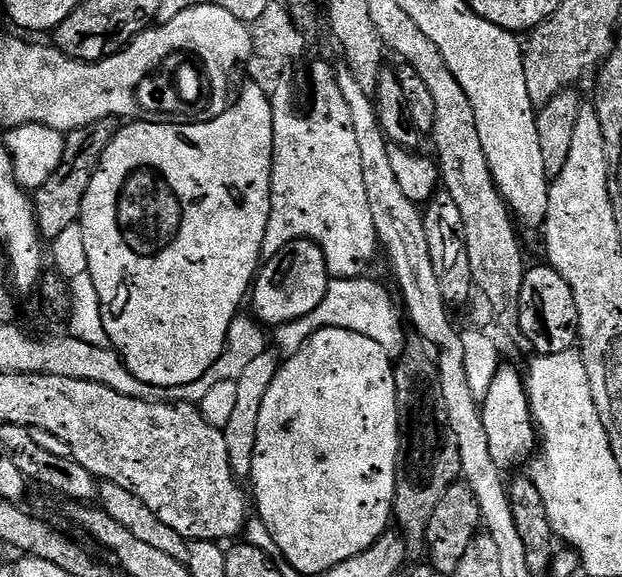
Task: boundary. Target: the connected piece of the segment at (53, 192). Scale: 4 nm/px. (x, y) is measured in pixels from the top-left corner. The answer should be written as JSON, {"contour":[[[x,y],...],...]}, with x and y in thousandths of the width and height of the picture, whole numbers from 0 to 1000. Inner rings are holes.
{"contour":[[[164,206],[150,210],[150,217],[130,217],[130,224],[106,229],[105,265],[98,272],[98,286],[85,298],[85,307],[66,321],[53,334],[56,381],[63,392],[64,409],[84,418],[96,409],[111,390],[127,385],[127,371],[133,367],[137,334],[150,314],[153,298],[159,295],[159,281],[169,258],[182,244],[188,225],[186,208]]]}

